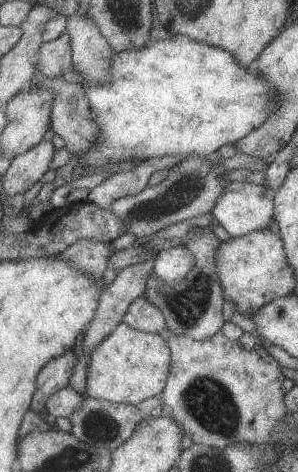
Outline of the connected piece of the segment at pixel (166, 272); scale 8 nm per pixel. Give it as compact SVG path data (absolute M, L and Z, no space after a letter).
M183 244L161 250L153 261L157 280L163 288L168 288L170 284L182 281L189 274L194 267L195 257Z

